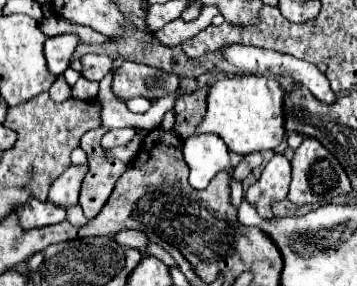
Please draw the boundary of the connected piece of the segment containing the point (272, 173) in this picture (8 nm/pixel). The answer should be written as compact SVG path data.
M274 154L274 158L266 164L256 184L248 188L246 200L250 202L250 206L256 208L256 212L262 218L274 218L268 206L284 200L288 196L288 186L290 186L290 160L286 160L282 154Z

